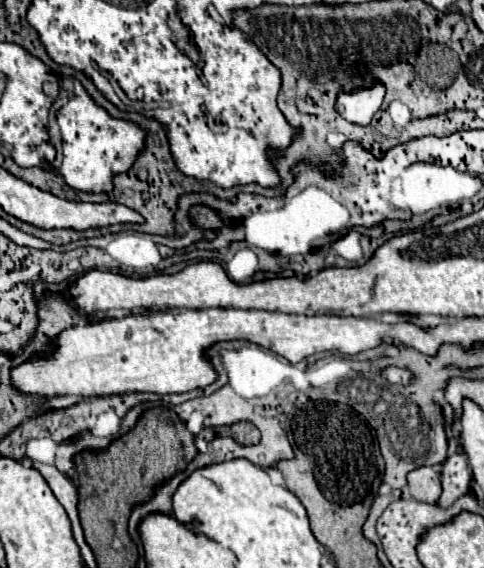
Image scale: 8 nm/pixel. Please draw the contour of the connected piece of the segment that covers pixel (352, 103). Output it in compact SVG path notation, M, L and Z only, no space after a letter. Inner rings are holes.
M378 83L370 89L362 89L353 94L342 94L336 101L336 111L350 123L356 125L370 125L374 113L382 105L384 99L384 87Z

